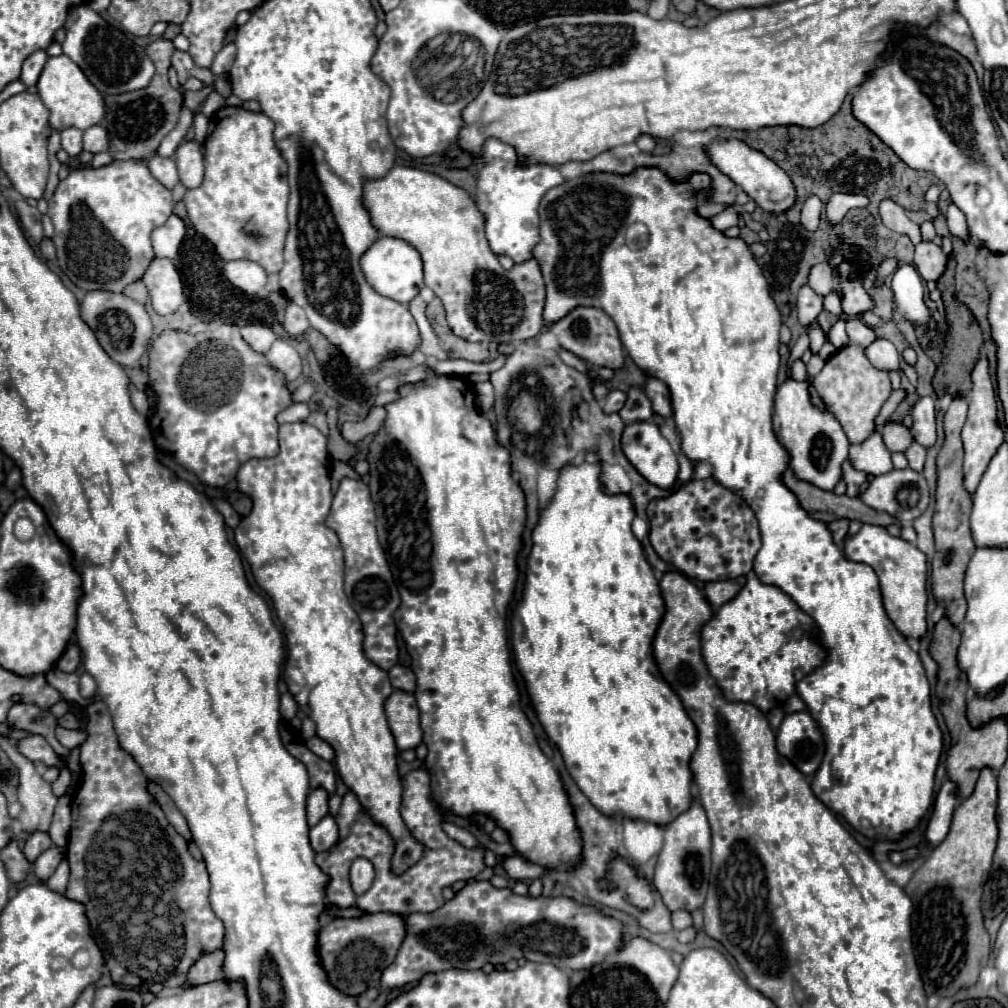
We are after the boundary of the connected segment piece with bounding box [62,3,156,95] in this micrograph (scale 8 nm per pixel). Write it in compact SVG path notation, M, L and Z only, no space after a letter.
M84 3L72 7L64 29L66 29L66 41L62 43L64 55L68 55L84 71L88 81L102 95L138 91L152 81L156 69L146 51L140 45L132 43L132 37L128 37L124 31L108 25L90 5Z

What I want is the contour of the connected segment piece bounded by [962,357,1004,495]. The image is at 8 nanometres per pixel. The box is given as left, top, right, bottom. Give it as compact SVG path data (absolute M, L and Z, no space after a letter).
M982 357L978 359L974 371L972 371L972 391L966 397L968 401L968 419L962 429L962 441L964 441L964 489L974 495L990 459L998 451L998 447L1004 443L1004 433L998 425L998 405L994 397L994 385L988 373L988 361Z

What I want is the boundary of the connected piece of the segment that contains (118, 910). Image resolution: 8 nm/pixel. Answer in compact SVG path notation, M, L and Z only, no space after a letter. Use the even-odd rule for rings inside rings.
M96 701L86 711L88 739L80 747L84 783L72 803L74 829L70 831L66 849L66 859L70 863L66 897L86 905L92 935L106 957L106 967L116 985L144 985L146 989L184 985L188 969L198 961L204 949L222 949L224 925L208 903L208 871L204 863L192 859L186 847L186 839L168 825L164 811L148 793L148 777L140 771L130 753L118 745L108 707ZM132 917L136 917L138 925L132 925Z

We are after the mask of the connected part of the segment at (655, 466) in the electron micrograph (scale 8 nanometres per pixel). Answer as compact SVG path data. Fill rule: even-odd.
M638 421L630 423L622 435L622 451L628 461L652 485L672 489L678 477L678 455L664 439L656 423Z

